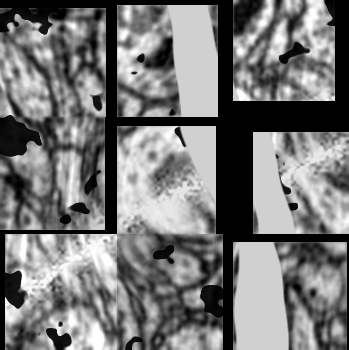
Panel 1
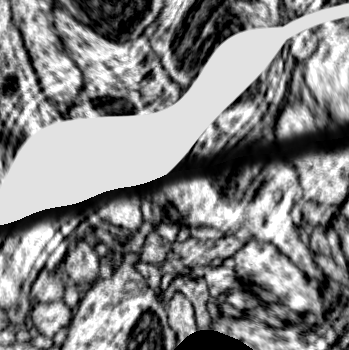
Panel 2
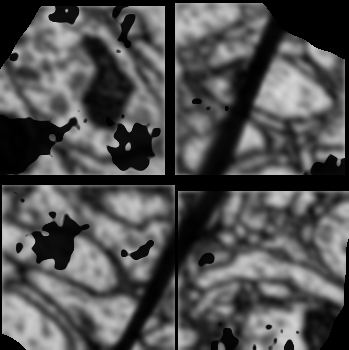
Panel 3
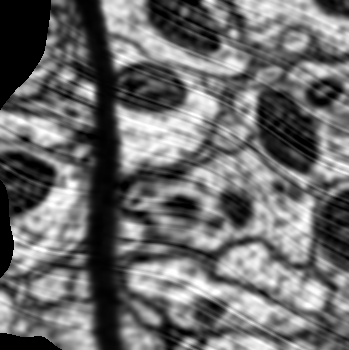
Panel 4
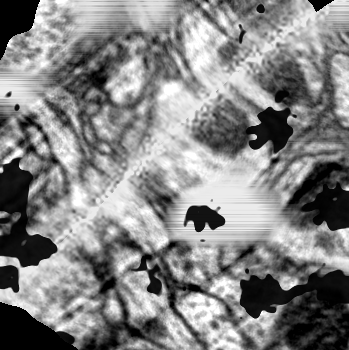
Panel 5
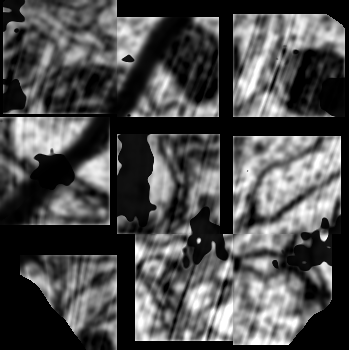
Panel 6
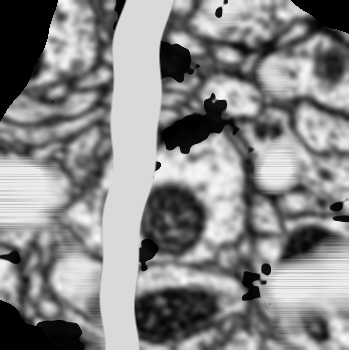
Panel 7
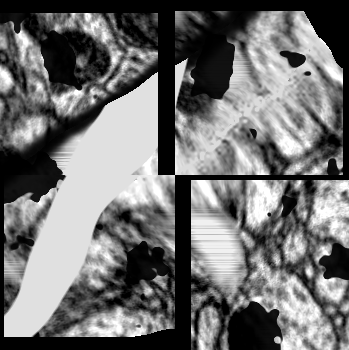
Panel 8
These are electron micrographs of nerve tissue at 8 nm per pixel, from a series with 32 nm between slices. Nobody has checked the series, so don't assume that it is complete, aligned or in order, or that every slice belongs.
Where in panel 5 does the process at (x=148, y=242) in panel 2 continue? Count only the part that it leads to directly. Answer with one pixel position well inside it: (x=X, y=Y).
(x=92, y=179)

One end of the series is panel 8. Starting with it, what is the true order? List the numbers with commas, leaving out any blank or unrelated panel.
8, 2, 4, 7, 6, 5, 3, 1

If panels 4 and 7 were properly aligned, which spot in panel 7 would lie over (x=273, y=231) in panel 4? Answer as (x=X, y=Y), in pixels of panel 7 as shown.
(x=322, y=166)

